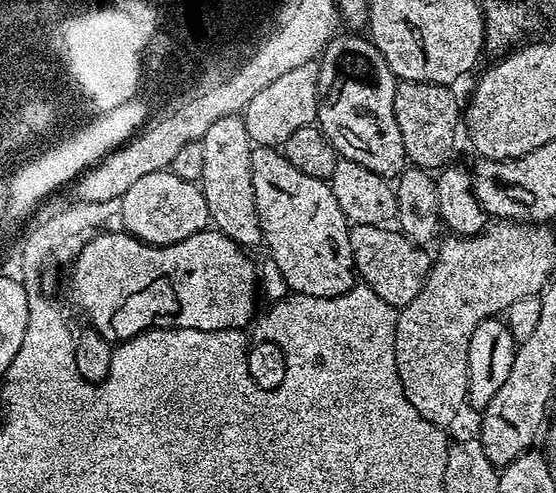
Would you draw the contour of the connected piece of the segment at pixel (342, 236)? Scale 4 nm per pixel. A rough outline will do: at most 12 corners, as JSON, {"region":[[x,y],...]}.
{"region":[[250,152],[254,212],[296,295],[355,286],[329,182]]}

